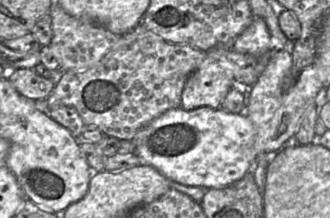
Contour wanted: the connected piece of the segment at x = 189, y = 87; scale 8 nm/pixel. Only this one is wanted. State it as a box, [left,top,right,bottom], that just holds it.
[181,63,234,111]

